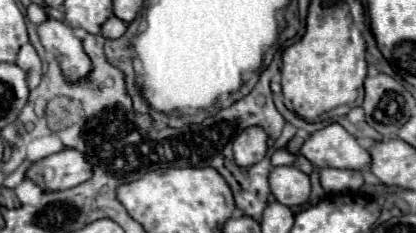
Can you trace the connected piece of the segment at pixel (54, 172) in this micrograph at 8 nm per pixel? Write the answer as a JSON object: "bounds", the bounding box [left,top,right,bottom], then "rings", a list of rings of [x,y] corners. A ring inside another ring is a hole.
{"bounds":[26,150,92,192],"rings":[[[60,150],[26,170],[26,178],[44,192],[66,190],[92,178],[92,168],[76,150]]]}

